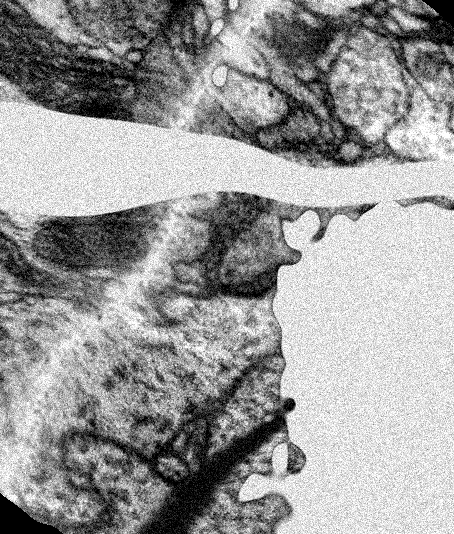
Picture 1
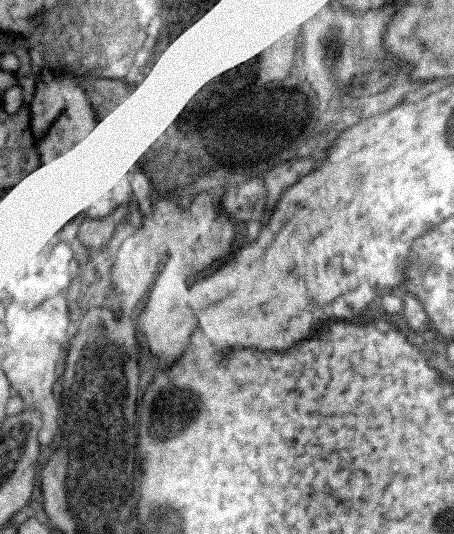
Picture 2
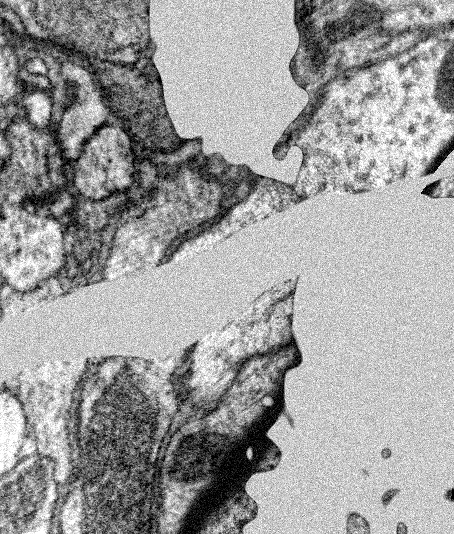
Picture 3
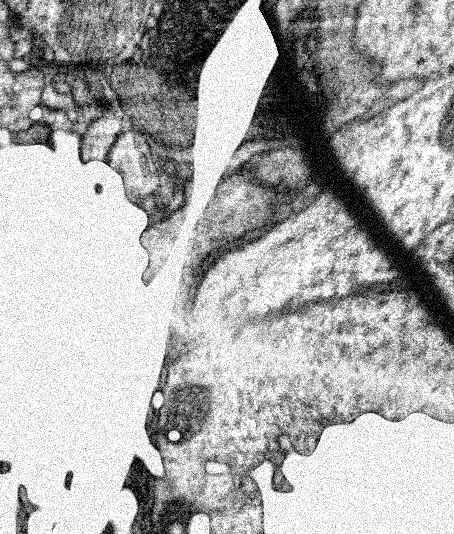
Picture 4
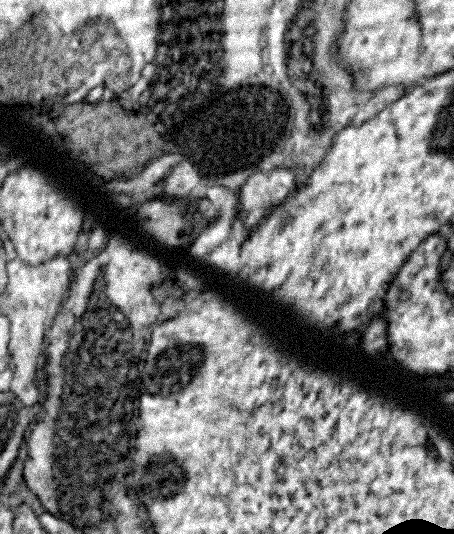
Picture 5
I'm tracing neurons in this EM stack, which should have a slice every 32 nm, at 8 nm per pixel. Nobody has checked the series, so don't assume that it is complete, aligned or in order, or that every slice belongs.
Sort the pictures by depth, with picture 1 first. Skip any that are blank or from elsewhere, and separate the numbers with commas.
1, 5, 4, 3, 2

